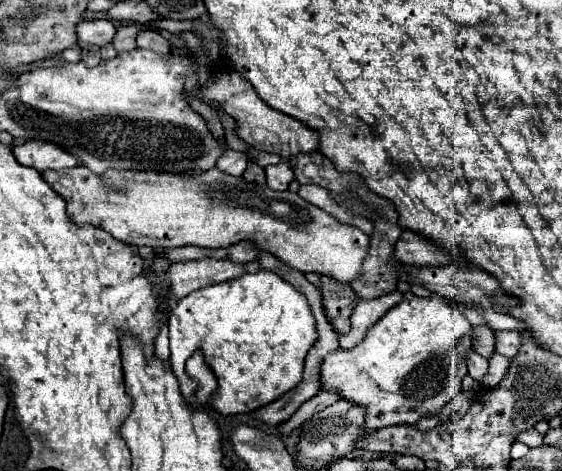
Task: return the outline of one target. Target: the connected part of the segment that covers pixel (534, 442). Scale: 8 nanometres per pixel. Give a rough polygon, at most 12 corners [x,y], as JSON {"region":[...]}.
{"region":[[525,429],[515,441],[527,447],[543,445],[543,435],[537,429]]}

